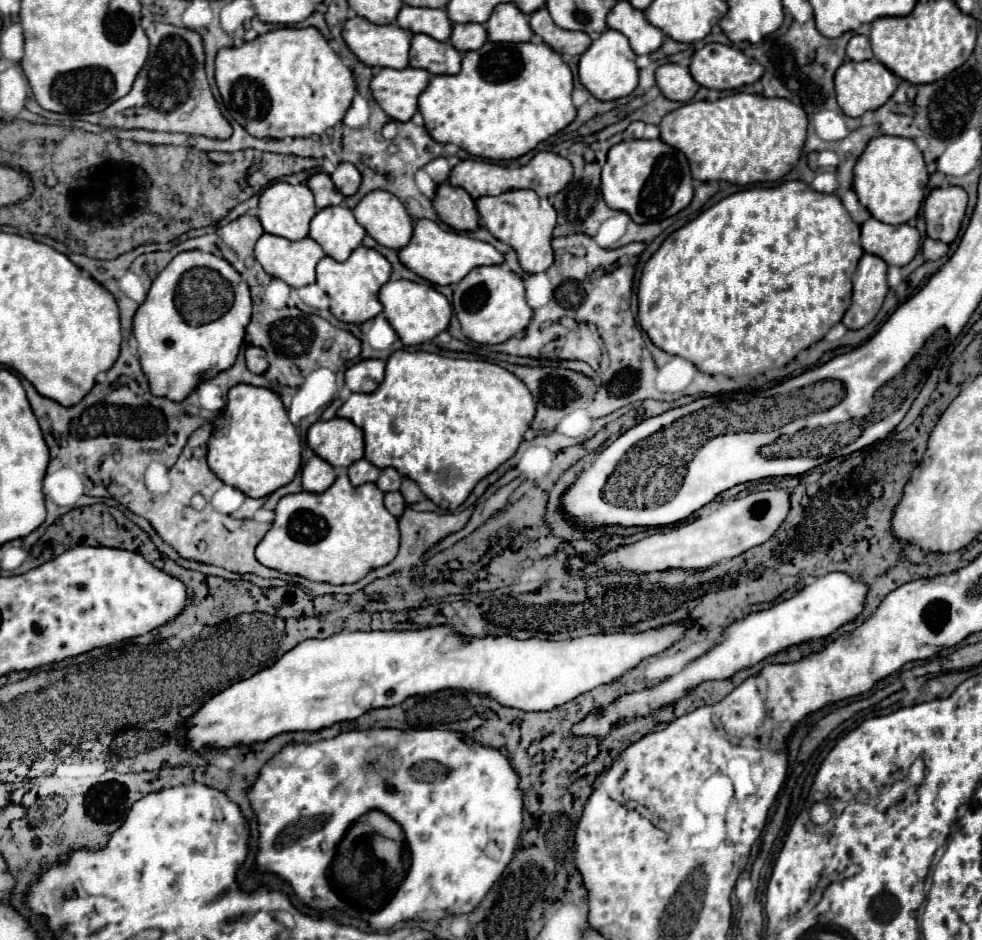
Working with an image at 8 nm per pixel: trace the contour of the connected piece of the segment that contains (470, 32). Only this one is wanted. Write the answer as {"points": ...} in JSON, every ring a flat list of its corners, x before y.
{"points":[[465,23,465,25,455,25,453,33,449,37,449,43,461,51,473,51,473,49,481,49,483,43,487,41,487,31,483,25,479,23]]}

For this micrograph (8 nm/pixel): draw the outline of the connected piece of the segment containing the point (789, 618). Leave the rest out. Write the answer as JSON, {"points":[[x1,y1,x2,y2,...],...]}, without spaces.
{"points":[[829,573,825,577,819,577,815,583,805,585,795,597,785,599,781,603,771,605,769,609,763,609,759,613,751,613,741,621,735,621,725,629,723,641,719,641,713,649,709,649,703,657,687,665,681,673,665,679,661,685,653,689,643,689,639,693,623,695,615,703,611,703,603,713,589,715,581,723,573,725,573,735,593,735,603,737,609,733,611,725,615,725,619,719,633,719,639,715,647,715,663,705,669,705,677,699,681,699,689,687,699,685,707,679,727,679,739,669,751,667,759,661,763,661,767,655,773,655,777,651,783,651,789,645,799,645,809,639,827,637,841,625,855,621,855,617,863,609,867,587,861,581,851,579,847,573]]}

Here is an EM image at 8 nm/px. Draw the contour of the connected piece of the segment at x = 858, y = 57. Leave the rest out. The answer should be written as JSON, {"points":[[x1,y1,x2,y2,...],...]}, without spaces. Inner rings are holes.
{"points":[[853,35,849,45,847,45,847,57,851,61,867,61,873,57,869,39,865,35]]}

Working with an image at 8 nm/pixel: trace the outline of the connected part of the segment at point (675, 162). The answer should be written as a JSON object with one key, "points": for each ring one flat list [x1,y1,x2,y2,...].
{"points":[[633,139,613,145,603,165,601,191,611,209,629,213,635,223,667,219,683,211,693,199,691,171,685,155,661,139]]}

